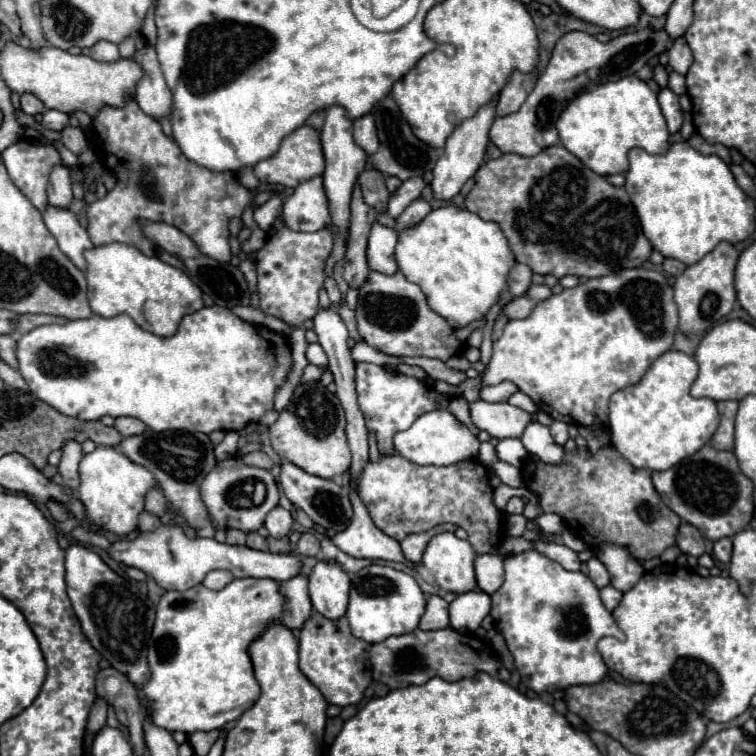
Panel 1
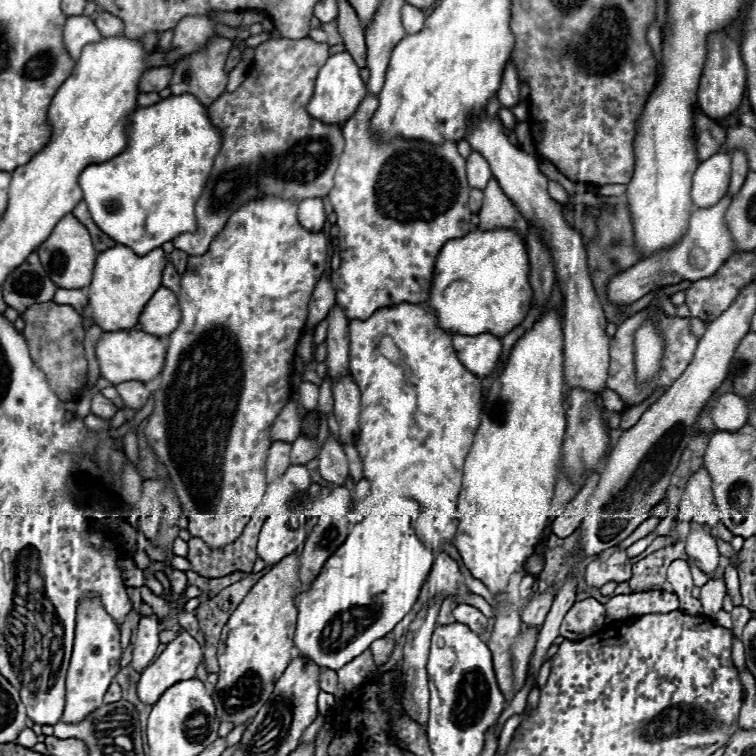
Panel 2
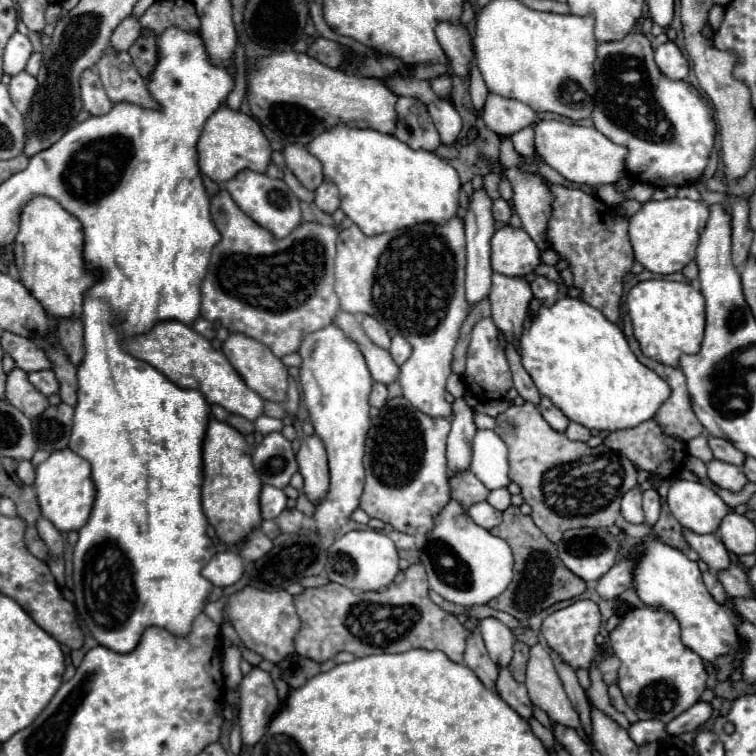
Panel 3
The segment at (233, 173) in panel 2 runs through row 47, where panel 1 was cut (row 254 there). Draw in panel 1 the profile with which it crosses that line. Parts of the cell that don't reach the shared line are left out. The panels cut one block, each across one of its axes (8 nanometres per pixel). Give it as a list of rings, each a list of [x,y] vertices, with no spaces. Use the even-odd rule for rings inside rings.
[[[290,228],[274,230],[266,246],[256,254],[260,308],[290,326],[300,326],[304,320],[314,318],[318,310],[318,292],[324,282],[324,264],[331,251],[332,234],[328,228],[310,234]]]

